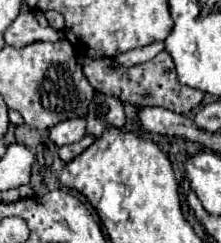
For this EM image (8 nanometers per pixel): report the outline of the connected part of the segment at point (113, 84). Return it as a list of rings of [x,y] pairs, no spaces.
[[[160,52],[154,60],[148,60],[144,64],[136,64],[130,68],[124,66],[116,66],[112,62],[112,58],[98,58],[98,60],[90,60],[88,56],[76,56],[78,64],[82,66],[88,82],[94,86],[94,90],[104,92],[104,94],[114,94],[118,96],[122,102],[130,102],[136,108],[146,108],[146,106],[160,106],[166,108],[170,112],[178,112],[178,114],[190,114],[192,110],[196,110],[204,98],[202,90],[184,86],[176,80],[176,70],[174,70],[174,62],[170,58],[168,52]]]

